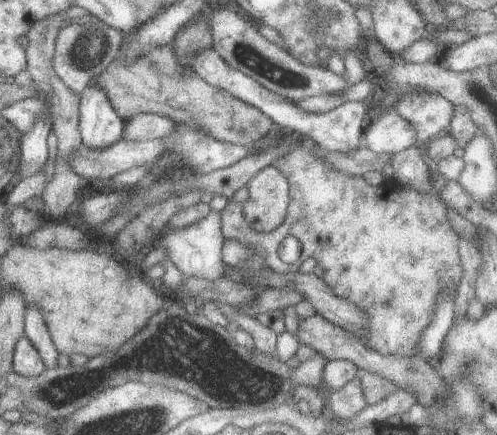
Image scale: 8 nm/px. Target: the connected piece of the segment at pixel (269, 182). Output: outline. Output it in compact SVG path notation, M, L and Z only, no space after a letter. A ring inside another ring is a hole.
M272 166L261 169L245 186L248 199L241 203L246 226L269 232L284 219L289 193L285 177Z

